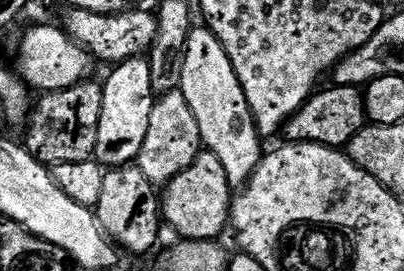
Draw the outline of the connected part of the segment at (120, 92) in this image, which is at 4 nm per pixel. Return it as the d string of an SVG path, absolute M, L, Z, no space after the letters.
M145 55L133 56L122 64L113 65L109 71L110 77L102 84L100 126L96 130L96 146L93 154L93 159L106 170L133 165L137 161L140 146L144 146L144 138L148 134L148 118L152 118L152 106L156 99L156 94L152 90L152 70Z

